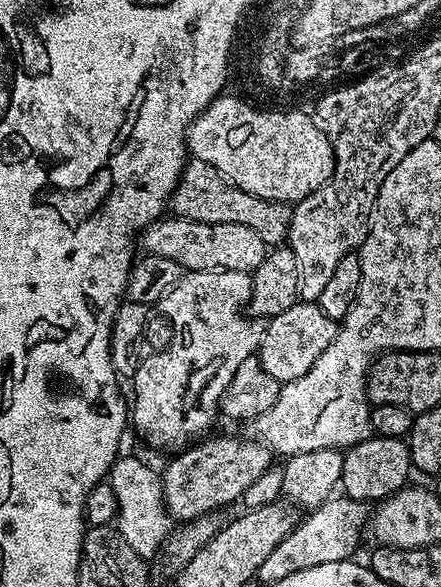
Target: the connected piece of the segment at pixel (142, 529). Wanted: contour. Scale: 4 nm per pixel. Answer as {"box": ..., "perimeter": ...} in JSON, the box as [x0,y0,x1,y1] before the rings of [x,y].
{"box":[109,456,173,559],"perimeter":[[[120,456],[111,466],[109,481],[117,498],[117,529],[119,534],[143,558],[154,559],[163,549],[163,543],[173,533],[173,519],[163,503],[163,483],[158,469],[146,466],[139,458]]]}

